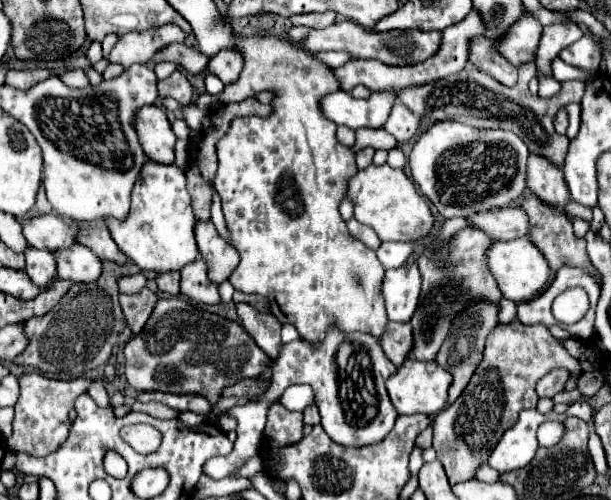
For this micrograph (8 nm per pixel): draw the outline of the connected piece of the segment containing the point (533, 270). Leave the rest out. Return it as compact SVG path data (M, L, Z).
M529 238L493 242L487 248L485 258L487 258L487 268L493 274L501 294L513 302L525 302L525 300L535 298L551 278L551 268L547 264L545 256L531 244Z

